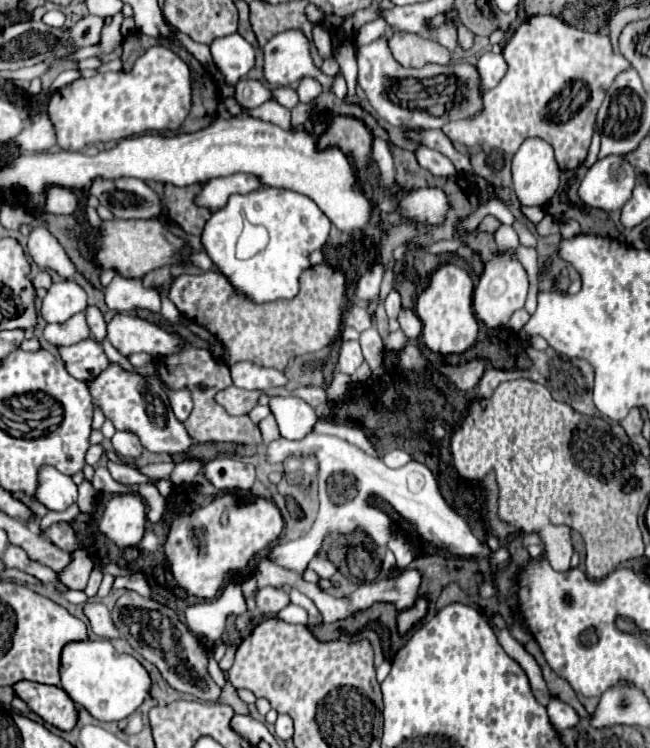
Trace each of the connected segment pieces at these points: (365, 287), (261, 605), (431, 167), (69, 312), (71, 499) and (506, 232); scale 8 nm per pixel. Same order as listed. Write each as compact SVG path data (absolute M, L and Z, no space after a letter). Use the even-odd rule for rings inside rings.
M375 266L371 270L367 270L359 282L357 282L357 288L355 288L355 294L357 298L365 298L365 300L371 300L379 294L379 284L381 284L381 276L383 276L383 266Z
M267 586L261 592L257 592L255 600L257 600L257 608L263 614L277 614L281 608L289 604L289 592L285 588Z
M421 144L421 146L415 148L415 156L417 156L419 164L435 176L453 176L455 174L455 166L451 164L451 160L447 156L443 156L441 152L437 152L437 150L425 148Z
M71 280L53 282L41 304L41 316L51 322L65 322L87 308L87 294Z
M41 468L39 470L39 488L37 488L37 500L45 504L49 510L65 510L71 504L77 502L77 486L71 480L71 476L65 476L57 472L55 468Z
M501 224L499 230L495 232L495 242L499 246L499 252L509 252L509 250L515 250L519 246L517 232L511 226L505 226L505 224Z

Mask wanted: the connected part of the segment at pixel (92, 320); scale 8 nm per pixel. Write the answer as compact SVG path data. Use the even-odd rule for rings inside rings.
M89 306L87 310L85 310L85 314L87 314L87 324L89 324L89 328L91 328L91 336L95 338L95 342L103 342L107 336L105 336L105 328L107 328L107 324L105 324L105 320L103 320L103 314L99 312L99 308L93 308L93 306Z

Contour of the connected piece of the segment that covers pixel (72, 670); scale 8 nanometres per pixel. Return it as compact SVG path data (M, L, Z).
M109 640L71 642L61 654L61 688L71 700L89 710L99 722L123 720L133 714L147 698L151 698L153 680L149 672L129 654L115 652Z

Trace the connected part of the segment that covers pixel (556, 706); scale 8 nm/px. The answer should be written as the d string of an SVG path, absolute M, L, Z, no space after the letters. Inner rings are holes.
M553 698L553 700L549 702L547 712L549 712L549 718L551 718L553 726L555 726L559 732L565 730L565 728L575 728L575 726L581 722L581 716L577 716L577 712L575 712L569 704L565 704L565 702L557 700L557 698Z

